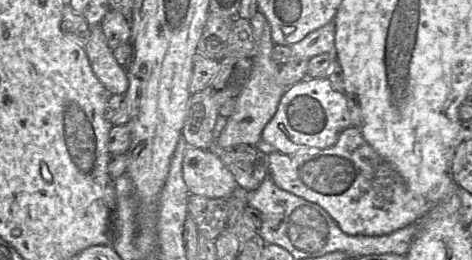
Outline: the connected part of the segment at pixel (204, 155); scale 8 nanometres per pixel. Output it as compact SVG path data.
M188 146L183 157L182 173L189 194L228 199L237 187L231 172L209 150Z

